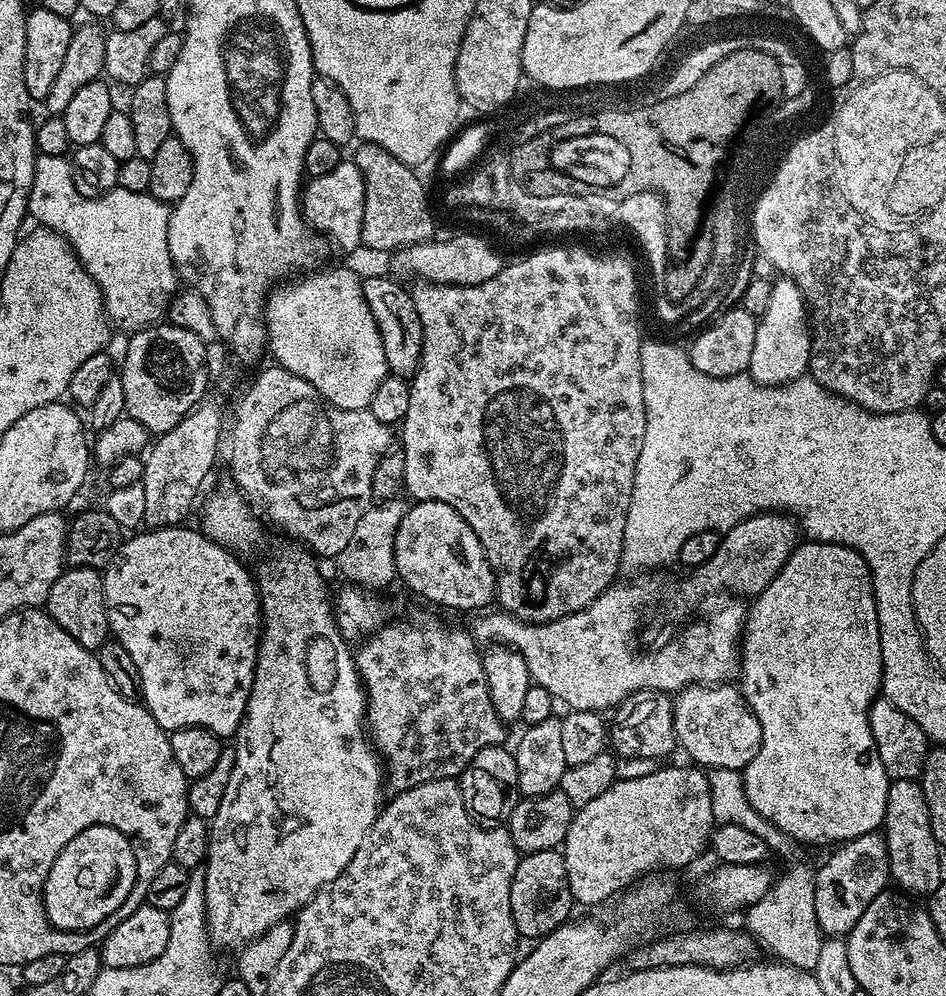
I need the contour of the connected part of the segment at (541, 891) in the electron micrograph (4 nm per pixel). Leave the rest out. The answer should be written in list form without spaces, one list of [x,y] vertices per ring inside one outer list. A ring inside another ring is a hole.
[[[555,848],[538,850],[521,855],[517,859],[514,878],[510,882],[510,910],[514,914],[514,926],[521,937],[549,936],[558,926],[569,923],[571,916],[568,915],[571,914],[572,908],[574,909],[574,901],[570,890],[570,878],[566,878],[566,862],[563,851]]]

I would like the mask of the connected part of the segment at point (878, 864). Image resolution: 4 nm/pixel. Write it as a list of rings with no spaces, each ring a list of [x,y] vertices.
[[[879,831],[867,832],[853,840],[843,841],[824,860],[821,868],[815,869],[816,885],[814,886],[814,905],[817,910],[818,926],[825,937],[847,937],[849,932],[858,926],[858,918],[862,918],[866,906],[878,898],[880,892],[885,891],[890,884],[890,858],[886,850],[886,842]]]

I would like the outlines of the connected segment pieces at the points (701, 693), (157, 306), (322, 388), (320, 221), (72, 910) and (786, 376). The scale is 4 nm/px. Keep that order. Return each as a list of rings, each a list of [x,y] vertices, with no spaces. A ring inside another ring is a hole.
[[[725,682],[723,684],[718,685],[707,685],[707,684],[691,684],[687,687],[680,690],[675,695],[675,698],[673,699],[673,708],[675,710],[675,734],[677,743],[679,744],[679,747],[683,750],[683,748],[686,750],[687,754],[694,760],[697,765],[700,765],[704,768],[709,769],[718,769],[718,768],[724,768],[724,769],[732,769],[741,771],[745,768],[751,762],[754,758],[755,754],[758,754],[758,750],[761,748],[761,736],[762,736],[762,730],[760,723],[758,722],[756,716],[753,714],[752,709],[749,707],[749,705],[745,702],[743,693],[740,692],[740,690],[735,686],[730,686],[731,683]]]
[[[39,155],[36,159],[34,182],[31,184],[31,194],[28,199],[28,210],[31,219],[40,222],[41,227],[48,229],[51,232],[56,232],[71,245],[73,252],[80,260],[80,264],[90,273],[97,285],[100,287],[100,292],[104,296],[105,315],[109,321],[125,332],[140,331],[151,324],[159,323],[167,313],[171,300],[174,298],[180,286],[180,279],[176,273],[176,267],[173,266],[173,259],[170,258],[169,252],[169,218],[171,209],[169,205],[162,203],[160,200],[153,198],[145,192],[136,192],[126,190],[122,187],[115,187],[102,196],[86,196],[80,194],[77,186],[74,184],[73,170],[71,161],[65,156],[58,155]]]
[[[336,268],[326,272],[314,272],[306,277],[303,277],[302,282],[292,285],[289,289],[280,288],[284,286],[275,287],[265,299],[265,333],[266,344],[269,353],[277,359],[275,360],[281,367],[290,370],[295,376],[303,378],[304,381],[310,382],[316,390],[318,390],[321,397],[328,401],[331,407],[340,409],[362,409],[367,408],[370,401],[373,400],[374,392],[378,390],[385,377],[388,375],[388,363],[385,358],[385,350],[382,347],[382,340],[380,331],[377,328],[377,323],[374,322],[373,315],[370,314],[369,304],[365,300],[364,287],[361,277],[348,268]]]
[[[348,158],[341,159],[340,164],[330,170],[330,174],[311,177],[302,188],[304,219],[317,233],[323,234],[329,241],[332,239],[338,247],[345,248],[348,252],[361,247],[363,202],[363,176],[358,166]]]
[[[95,824],[76,834],[54,860],[44,883],[44,909],[51,924],[63,932],[88,931],[116,912],[137,878],[131,839],[116,827]]]
[[[780,278],[772,285],[769,308],[759,317],[754,338],[754,354],[750,354],[747,375],[769,386],[787,384],[809,371],[812,359],[812,337],[806,319],[804,296],[794,281]]]

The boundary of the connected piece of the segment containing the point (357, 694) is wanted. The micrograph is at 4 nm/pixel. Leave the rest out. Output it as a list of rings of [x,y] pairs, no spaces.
[[[292,547],[296,548],[284,548],[280,556],[270,557],[261,566],[260,576],[258,572],[255,577],[256,587],[260,593],[262,621],[260,649],[256,652],[256,673],[252,679],[252,689],[250,698],[246,702],[244,717],[234,737],[234,770],[230,770],[230,782],[226,782],[226,794],[222,794],[222,806],[218,806],[218,814],[210,821],[208,859],[202,868],[204,893],[207,896],[209,937],[213,945],[225,944],[233,950],[247,944],[255,936],[261,936],[263,932],[270,930],[270,926],[295,917],[301,908],[305,908],[320,893],[321,888],[328,887],[338,874],[342,874],[342,870],[346,870],[350,858],[354,858],[354,850],[358,850],[362,838],[366,838],[370,826],[374,826],[380,814],[382,807],[380,788],[382,792],[382,785],[386,780],[381,757],[375,747],[370,746],[369,737],[366,735],[364,685],[360,682],[360,672],[356,668],[353,649],[336,624],[334,600],[331,595],[328,597],[328,584],[320,577],[320,568],[315,564],[317,561],[303,547]]]

